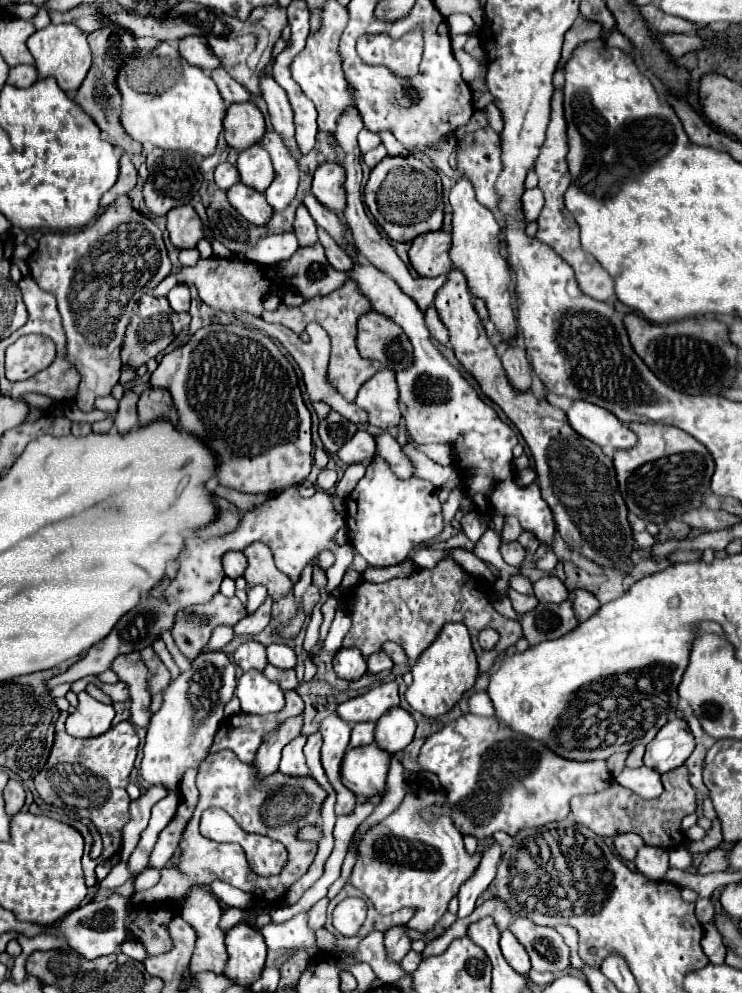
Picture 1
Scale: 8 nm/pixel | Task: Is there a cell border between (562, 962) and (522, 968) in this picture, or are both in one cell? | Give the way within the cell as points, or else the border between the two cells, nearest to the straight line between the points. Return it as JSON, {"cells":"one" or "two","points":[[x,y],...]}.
{"cells":"two","points":[[508,929],[515,935],[515,938],[517,938],[517,940],[525,947],[525,950],[527,951],[527,954],[529,955],[531,961],[532,969]]}

